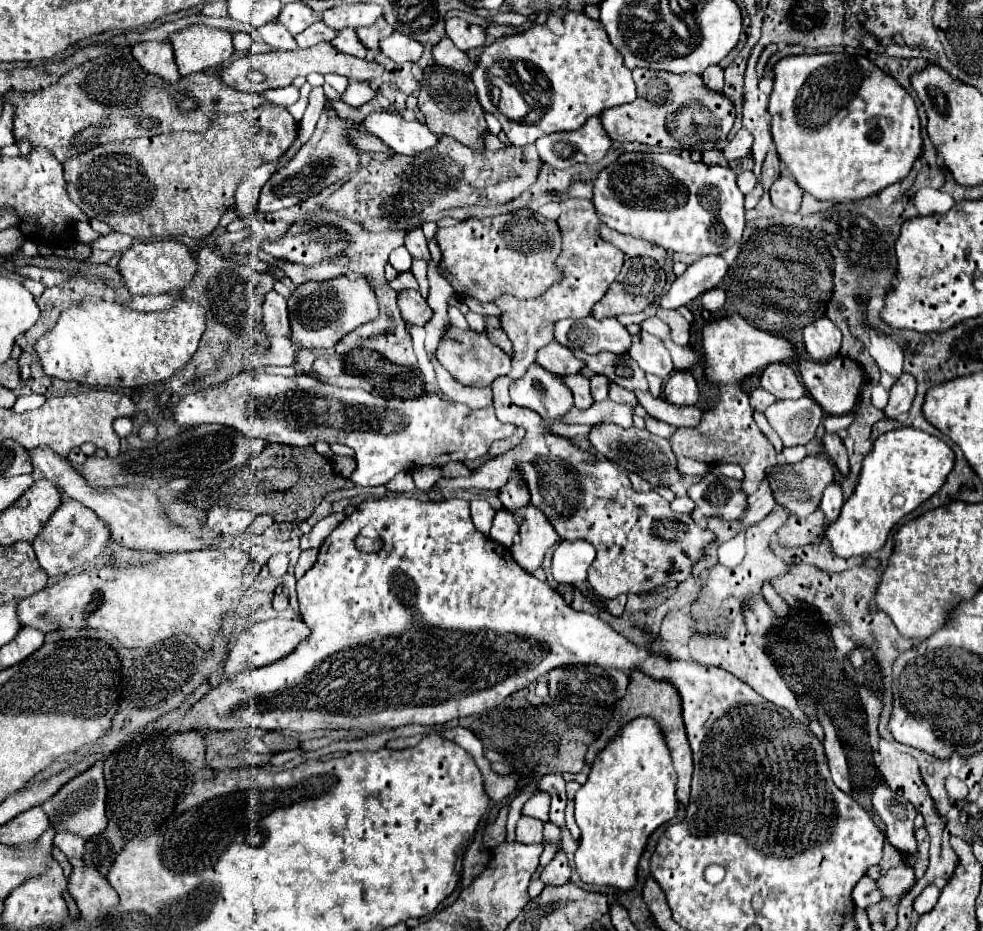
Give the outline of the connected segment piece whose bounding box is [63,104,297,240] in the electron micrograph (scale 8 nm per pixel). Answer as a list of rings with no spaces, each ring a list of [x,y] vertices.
[[[265,104],[255,110],[247,110],[233,116],[219,116],[213,124],[201,132],[169,132],[151,138],[121,140],[101,144],[85,154],[73,156],[63,164],[65,182],[71,200],[95,220],[109,224],[115,232],[129,234],[135,240],[157,240],[173,236],[189,236],[203,240],[217,226],[227,208],[235,204],[237,186],[261,164],[279,160],[293,144],[297,122],[293,116],[277,104]]]

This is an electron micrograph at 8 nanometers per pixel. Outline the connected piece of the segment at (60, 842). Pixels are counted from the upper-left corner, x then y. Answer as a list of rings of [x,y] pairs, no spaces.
[[[61,832],[55,836],[55,846],[63,850],[69,858],[81,858],[85,852],[85,840],[67,832]]]

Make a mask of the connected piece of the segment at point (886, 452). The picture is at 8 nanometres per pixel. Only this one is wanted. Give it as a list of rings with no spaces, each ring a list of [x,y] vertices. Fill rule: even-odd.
[[[897,428],[881,434],[873,442],[873,450],[863,460],[861,476],[851,498],[843,504],[841,514],[835,522],[825,528],[833,552],[843,558],[865,556],[881,550],[891,528],[907,514],[911,514],[919,504],[931,498],[947,480],[955,466],[955,454],[947,442],[937,436],[925,434],[923,430]],[[901,494],[905,498],[903,506],[893,506],[891,498]]]

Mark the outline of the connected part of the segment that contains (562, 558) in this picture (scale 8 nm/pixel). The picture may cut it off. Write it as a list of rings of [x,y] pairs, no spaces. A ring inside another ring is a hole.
[[[561,540],[551,558],[551,574],[561,584],[581,584],[595,558],[595,548],[585,540]]]

